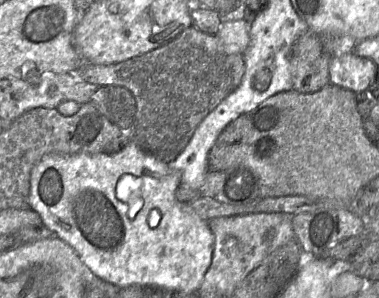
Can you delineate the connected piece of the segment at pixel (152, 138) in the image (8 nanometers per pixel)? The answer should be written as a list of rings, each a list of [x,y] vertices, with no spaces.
[[[192,25],[169,43],[145,54],[110,65],[83,62],[69,74],[99,87],[115,85],[126,88],[136,102],[132,127],[129,131],[125,131],[129,141],[169,164],[185,149],[203,119],[238,88],[244,73],[245,63],[242,54],[227,54],[215,34],[204,33]]]

